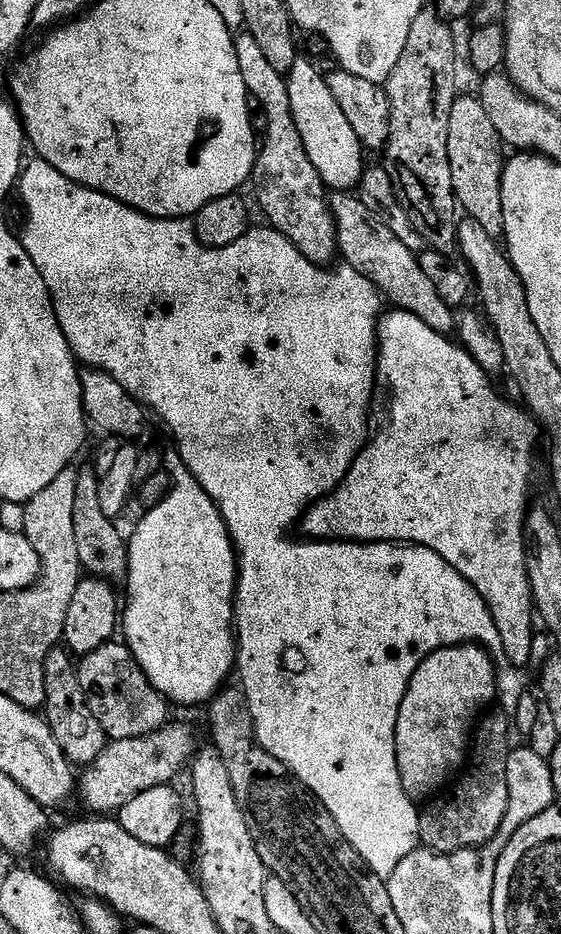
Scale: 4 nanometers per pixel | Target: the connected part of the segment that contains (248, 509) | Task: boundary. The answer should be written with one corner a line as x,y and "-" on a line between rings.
32,158
29,164
27,161
23,165
18,181
18,196
19,192
21,198
24,199
25,206
28,207
28,225
24,228
24,236
22,232
22,243
26,254
30,254
30,262
34,262
34,266
38,266
38,274
42,274
42,282
46,282
46,286
50,290
54,314
58,318
58,326
62,326
62,334
66,334
66,342
70,342
70,350
76,355
76,359
81,365
87,366
92,370
105,372
110,378
114,378
114,382
118,382
118,386
122,386
122,390
126,390
137,402
143,404
149,413
157,412
168,423
169,430
176,435
176,440
180,443
180,456
184,459
185,466
188,467
189,474
187,473
187,475
191,477
194,484
194,479
196,479
197,486
208,495
205,497
211,503
218,506
218,510
226,522
228,532
232,536
232,544
236,547
236,559
238,561
236,603
234,605
234,631
236,634
235,671
238,673
238,676
240,672
240,681
238,681
238,684
248,699
248,709
254,722
256,741
271,756
278,758
278,762
286,765
289,772
316,797
320,807
332,815
334,822
338,826
338,830
344,835
346,842
350,842
350,846
354,846
354,850
360,855
361,860
367,864
368,871
381,878
392,876
394,870
398,870
398,862
402,862
402,858
406,858
412,852
417,851
418,845
420,844
420,812
418,811
417,805
406,794
406,790
402,790
402,778
398,774
398,762
396,761
398,710
402,706
402,698
406,698
406,690
410,686
410,678
414,678
414,670
418,670
418,666
422,666
422,662
427,656
443,648
449,648
455,644
479,644
481,648
488,649
489,653
500,654
503,653
504,643
498,634
498,626
494,626
494,618
490,614
486,602
478,594
478,590
474,590
474,586
470,586
470,582
466,582
466,578
462,578
462,574
458,574
458,570
454,570
454,566
450,566
446,562
446,558
434,554
434,550
419,546
365,544
363,542
305,542
303,539
300,539
301,541
291,540
288,537
288,531
295,524
297,527
301,523
304,513
312,505
317,504
319,500
330,495
344,481
346,474
350,470
350,466
356,461
358,454
364,449
365,444
369,443
370,428
368,432
368,420
370,424
370,409
373,407
374,393
376,392
376,325
382,315
382,309
386,304
384,297
380,295
379,290
374,286
374,282
370,282
362,274
358,274
358,270
354,270
348,264
340,262
335,266
321,266
310,262
282,233
276,231
271,226
263,226
264,228
253,227
242,238
238,238
238,242
234,242
225,248
207,248
196,241
196,230
191,219
173,218
170,220
159,220
153,216
142,214
138,210
134,210
130,206
126,206
106,194
95,192
78,182
74,182
70,178
66,178
66,174
54,170
54,166
50,166
45,160
39,158

